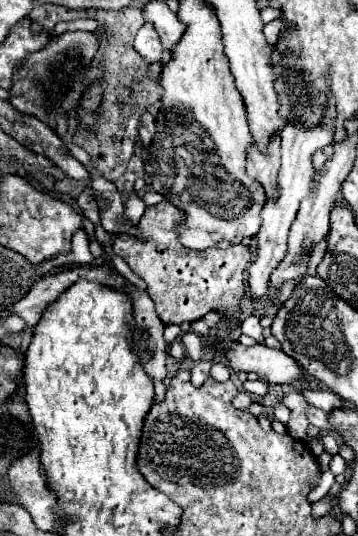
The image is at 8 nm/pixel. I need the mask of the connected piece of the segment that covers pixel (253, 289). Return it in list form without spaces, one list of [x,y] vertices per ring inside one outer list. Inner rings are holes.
[[[284,126],[284,130],[280,132],[282,138],[282,166],[280,166],[280,174],[278,174],[278,186],[276,198],[266,200],[264,208],[262,208],[262,228],[256,234],[258,240],[258,256],[256,262],[248,268],[248,284],[250,284],[250,296],[252,300],[262,298],[268,292],[268,278],[270,272],[282,262],[284,254],[286,254],[286,238],[290,232],[290,226],[296,218],[300,200],[306,198],[312,192],[314,186],[314,174],[316,168],[312,164],[312,156],[316,150],[328,146],[332,142],[332,128],[296,128],[296,126]]]

